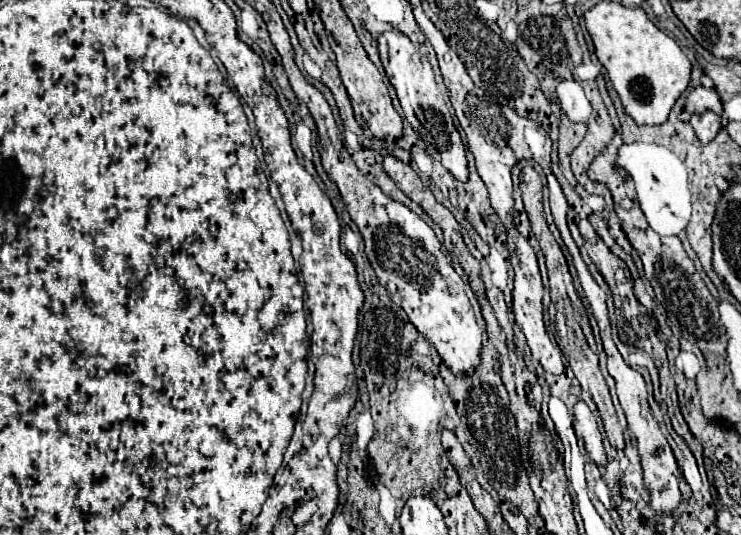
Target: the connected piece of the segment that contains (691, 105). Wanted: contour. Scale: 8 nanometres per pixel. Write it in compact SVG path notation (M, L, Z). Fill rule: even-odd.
M695 87L693 91L689 91L689 95L685 99L685 111L703 113L707 109L715 111L717 115L723 113L723 105L721 105L721 99L719 99L717 91L707 89L707 87Z

